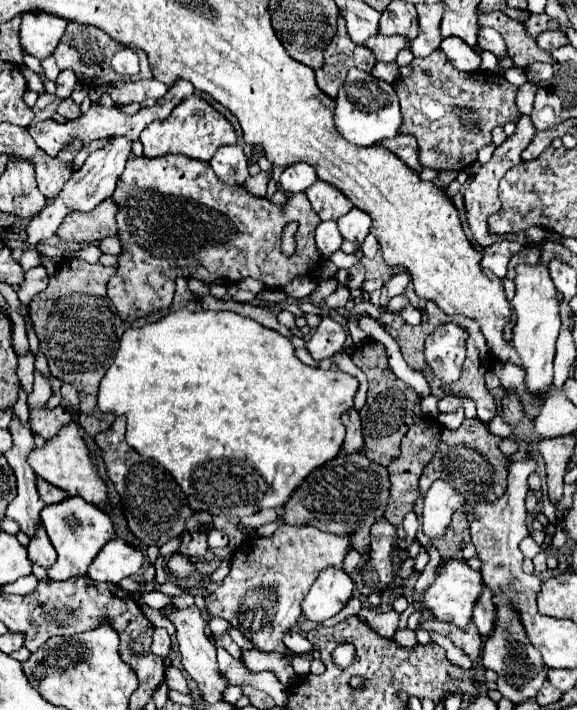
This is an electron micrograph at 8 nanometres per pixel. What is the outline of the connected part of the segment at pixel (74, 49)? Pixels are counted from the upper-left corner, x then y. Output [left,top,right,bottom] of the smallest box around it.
[54,22,128,88]

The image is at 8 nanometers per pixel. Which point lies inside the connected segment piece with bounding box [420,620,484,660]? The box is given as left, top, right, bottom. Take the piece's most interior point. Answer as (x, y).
(469, 639)

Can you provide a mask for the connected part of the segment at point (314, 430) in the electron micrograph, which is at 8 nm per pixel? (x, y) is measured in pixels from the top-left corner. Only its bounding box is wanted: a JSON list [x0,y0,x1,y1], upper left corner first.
[98,310,358,516]

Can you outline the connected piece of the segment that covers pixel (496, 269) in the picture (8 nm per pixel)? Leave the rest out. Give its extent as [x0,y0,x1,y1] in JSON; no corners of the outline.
[482,240,524,278]

